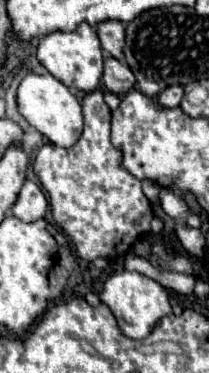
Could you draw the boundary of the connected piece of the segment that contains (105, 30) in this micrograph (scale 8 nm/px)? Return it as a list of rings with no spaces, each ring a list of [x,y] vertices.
[[[120,21],[100,23],[98,25],[98,37],[100,37],[100,45],[106,53],[116,57],[118,61],[124,61],[124,43],[126,43],[124,23],[120,23]]]

